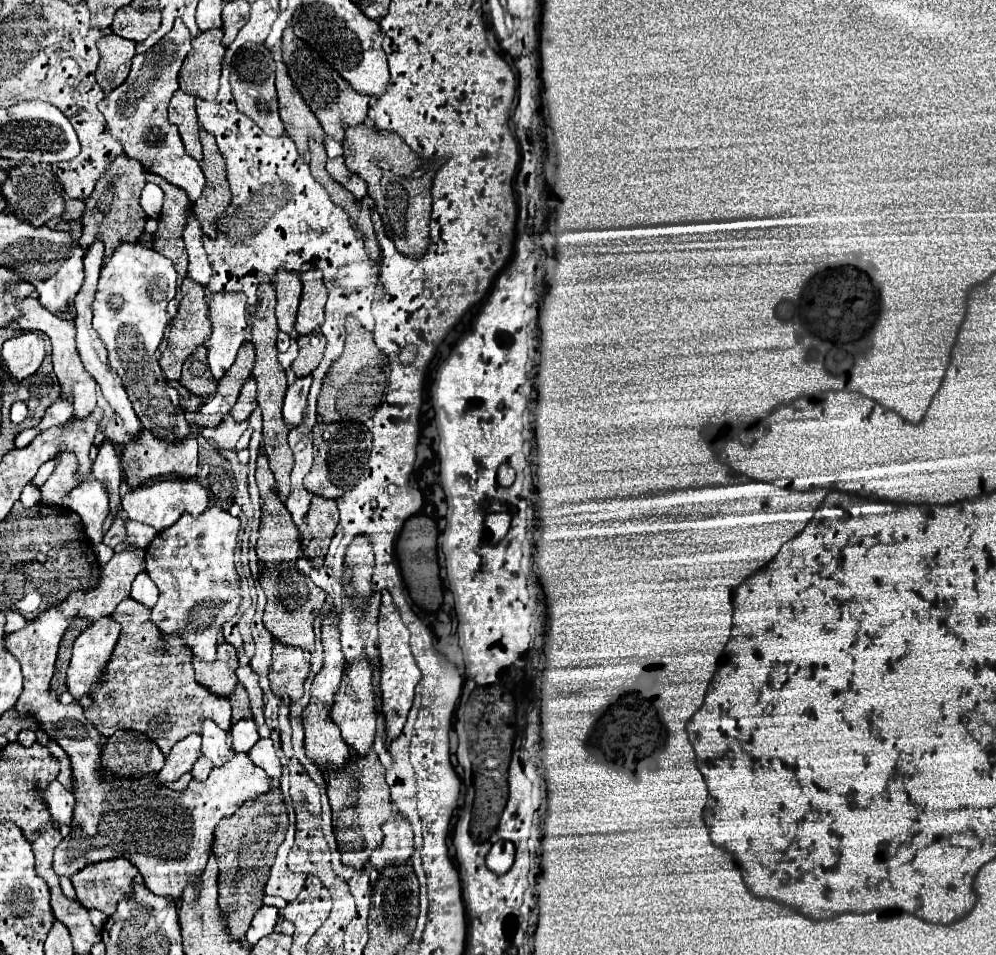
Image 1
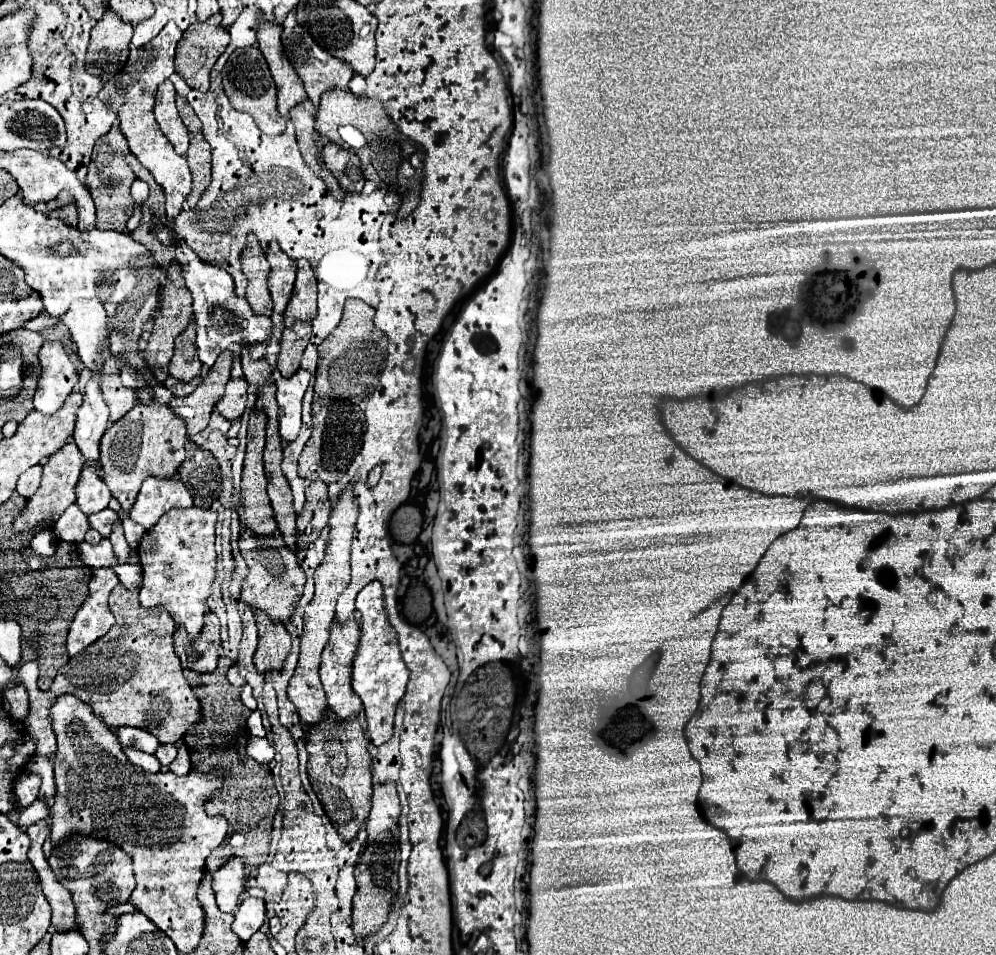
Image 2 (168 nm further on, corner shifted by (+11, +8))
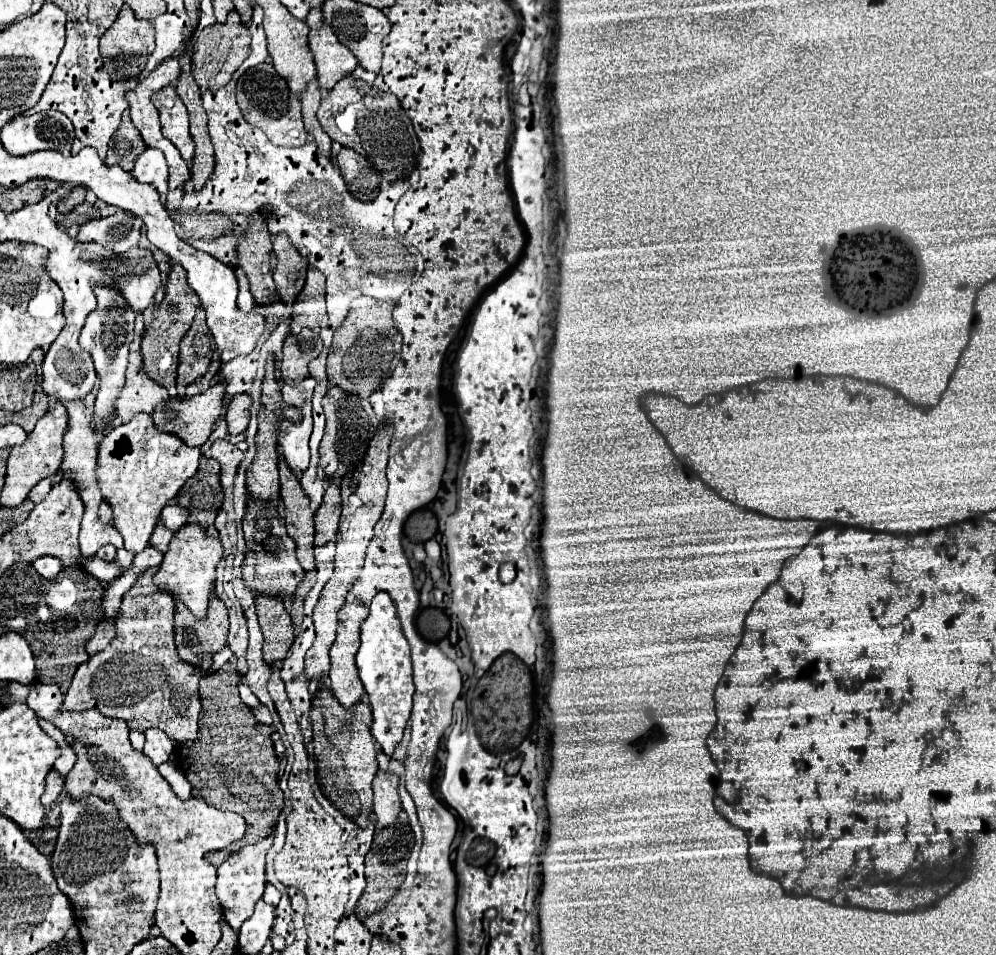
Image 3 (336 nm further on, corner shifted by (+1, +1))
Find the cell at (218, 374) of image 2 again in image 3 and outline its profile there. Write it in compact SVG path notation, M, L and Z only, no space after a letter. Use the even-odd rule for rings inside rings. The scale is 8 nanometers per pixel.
M218 382L216 386L208 388L204 394L192 396L190 400L186 400L186 398L170 398L170 400L166 400L166 402L162 402L162 404L156 406L156 410L154 410L154 422L156 422L156 426L160 430L176 434L188 446L202 446L208 440L208 436L210 436L210 432L212 432L218 416L222 414L224 394L226 394L226 384Z

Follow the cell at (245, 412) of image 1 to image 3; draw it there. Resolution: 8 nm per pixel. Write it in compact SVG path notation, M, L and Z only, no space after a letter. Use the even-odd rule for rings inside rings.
M236 394L226 410L226 422L230 434L242 434L250 422L250 406L252 398L248 394Z

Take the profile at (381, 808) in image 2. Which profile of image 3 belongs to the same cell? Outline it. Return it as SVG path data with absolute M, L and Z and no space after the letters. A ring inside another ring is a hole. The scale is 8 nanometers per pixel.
M378 772L374 782L374 814L382 826L392 826L402 812L398 796L398 778L388 772Z

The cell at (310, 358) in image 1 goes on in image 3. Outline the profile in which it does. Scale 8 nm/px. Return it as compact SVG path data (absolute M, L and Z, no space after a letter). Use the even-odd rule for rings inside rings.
M304 328L300 334L290 334L284 342L284 358L280 362L284 382L298 384L308 376L308 364L322 352L322 340L316 330Z

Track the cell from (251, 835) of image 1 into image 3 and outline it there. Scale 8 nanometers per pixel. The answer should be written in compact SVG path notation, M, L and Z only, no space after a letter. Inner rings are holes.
M230 658L224 668L200 678L200 732L196 742L186 742L176 748L180 770L192 784L194 794L202 794L206 804L218 810L232 810L246 818L246 836L218 852L218 866L222 858L238 852L246 844L254 844L272 834L278 816L284 808L284 796L278 786L278 758L270 740L270 726L260 724L252 710L244 706L238 696L240 674L234 668L236 658Z

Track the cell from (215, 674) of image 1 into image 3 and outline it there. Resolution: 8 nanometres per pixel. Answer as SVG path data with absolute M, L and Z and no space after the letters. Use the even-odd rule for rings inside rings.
M218 596L210 598L206 618L194 618L194 614L190 614L190 610L182 606L182 602L176 602L176 648L178 654L184 658L184 662L192 664L198 670L210 670L212 656L226 646L226 636L228 636L228 612Z

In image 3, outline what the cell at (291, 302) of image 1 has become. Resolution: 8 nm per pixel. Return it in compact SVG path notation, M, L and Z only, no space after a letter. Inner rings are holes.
M286 234L274 236L274 252L278 258L276 270L274 270L274 282L280 300L292 308L296 296L300 294L304 280L306 280L306 270L308 262L298 254L298 250L290 244Z

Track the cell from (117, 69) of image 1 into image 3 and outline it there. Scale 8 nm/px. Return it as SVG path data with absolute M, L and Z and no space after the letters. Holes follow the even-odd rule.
M124 8L114 24L100 38L100 54L104 58L104 70L112 80L132 80L138 78L146 66L148 56L154 50L154 28L152 22L138 22L130 8Z

